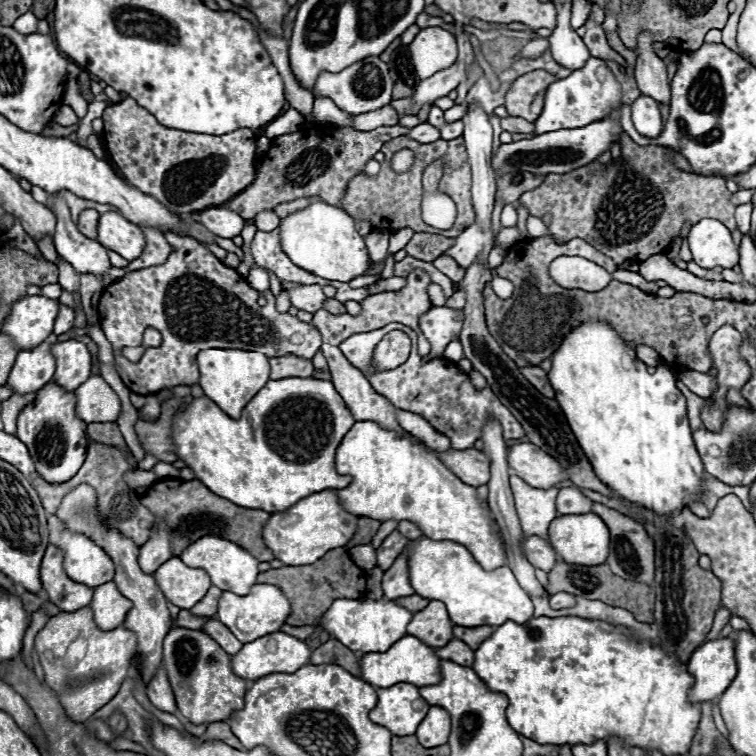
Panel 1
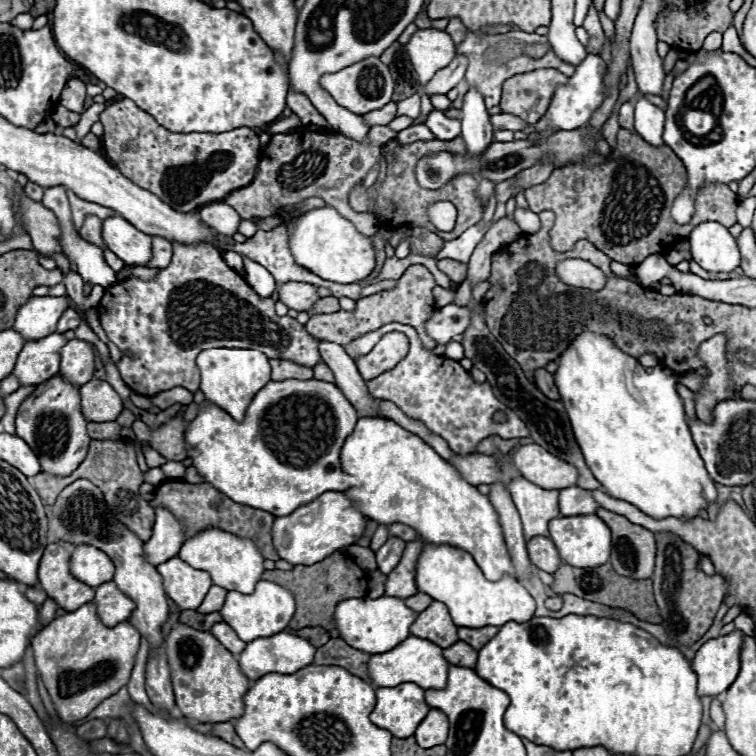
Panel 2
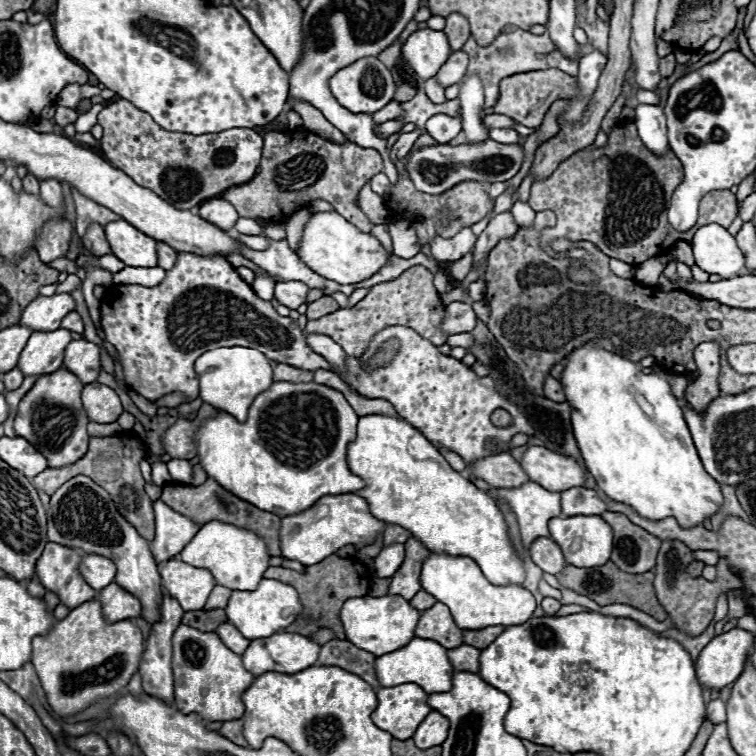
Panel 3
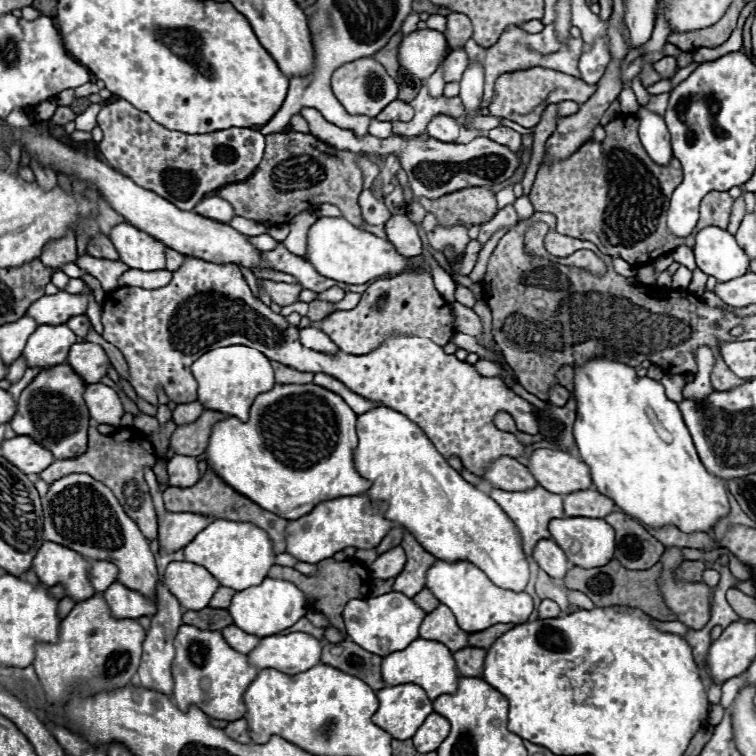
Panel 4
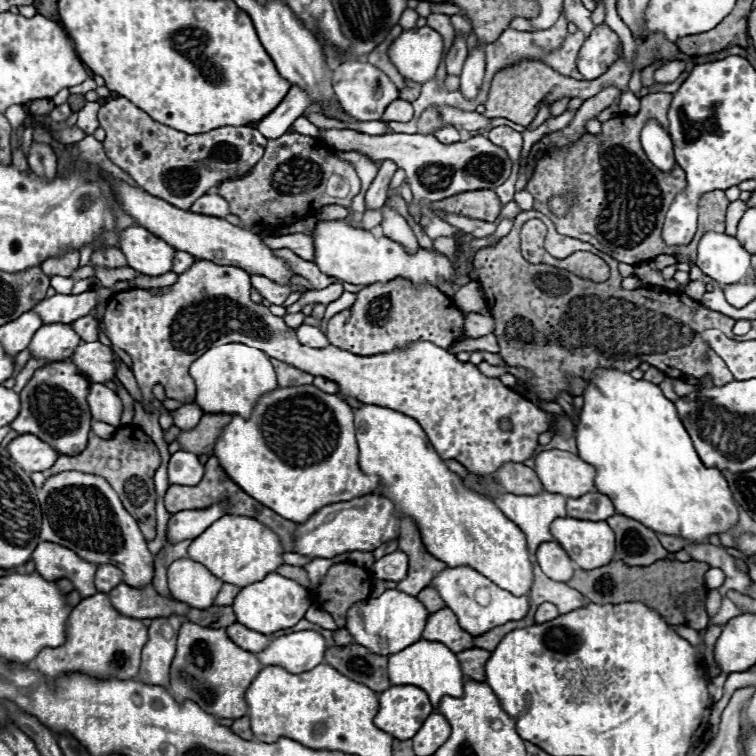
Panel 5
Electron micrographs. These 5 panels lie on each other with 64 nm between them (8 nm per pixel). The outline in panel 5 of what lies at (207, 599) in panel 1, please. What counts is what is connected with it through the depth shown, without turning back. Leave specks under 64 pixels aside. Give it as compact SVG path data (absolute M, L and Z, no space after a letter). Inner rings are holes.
M224 584L222 590L220 590L220 594L218 594L218 598L214 600L214 604L216 604L216 606L230 606L230 604L234 602L234 598L236 598L238 592L240 592L238 586L234 586L234 584Z

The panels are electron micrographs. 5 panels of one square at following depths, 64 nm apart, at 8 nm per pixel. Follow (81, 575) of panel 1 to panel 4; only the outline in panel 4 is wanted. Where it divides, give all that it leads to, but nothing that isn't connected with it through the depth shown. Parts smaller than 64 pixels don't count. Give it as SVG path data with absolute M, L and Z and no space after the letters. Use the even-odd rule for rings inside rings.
M96 560L90 570L90 580L98 592L106 592L110 588L110 584L114 584L118 580L118 568L112 562Z

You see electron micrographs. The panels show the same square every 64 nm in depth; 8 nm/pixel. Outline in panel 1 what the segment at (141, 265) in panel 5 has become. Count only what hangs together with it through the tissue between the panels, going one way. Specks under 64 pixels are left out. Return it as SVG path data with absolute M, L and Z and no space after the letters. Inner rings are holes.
M106 212L100 216L97 241L106 249L118 252L128 262L140 258L146 246L144 232L118 212Z

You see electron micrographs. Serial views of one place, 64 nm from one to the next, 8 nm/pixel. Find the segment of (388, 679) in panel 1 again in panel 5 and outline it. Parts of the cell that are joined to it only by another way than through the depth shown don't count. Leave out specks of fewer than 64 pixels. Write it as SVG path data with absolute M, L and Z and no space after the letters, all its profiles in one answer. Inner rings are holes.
M420 640L416 644L404 648L402 652L392 654L388 658L388 676L394 686L408 684L408 686L422 688L430 696L434 708L438 708L438 704L444 696L454 696L454 698L464 696L464 674L462 674L460 662L458 662L456 654L440 642Z

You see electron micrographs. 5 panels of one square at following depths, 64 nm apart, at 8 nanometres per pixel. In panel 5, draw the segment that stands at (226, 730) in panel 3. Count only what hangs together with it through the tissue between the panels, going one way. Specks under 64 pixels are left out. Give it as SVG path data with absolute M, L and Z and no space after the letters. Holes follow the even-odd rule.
M248 716L238 718L230 728L232 728L238 736L242 736L244 740L252 740L252 738L254 738L254 734L252 734L252 730L250 730L250 718L248 718Z

